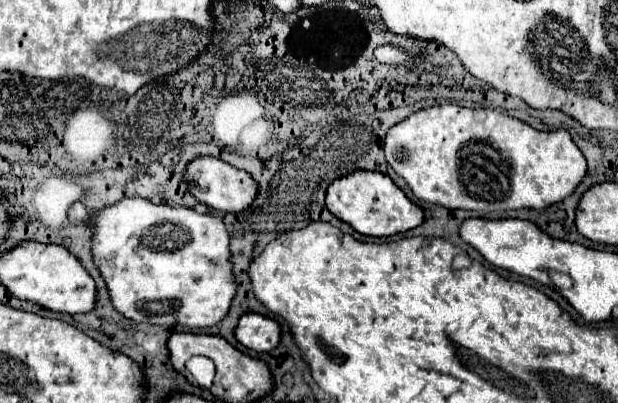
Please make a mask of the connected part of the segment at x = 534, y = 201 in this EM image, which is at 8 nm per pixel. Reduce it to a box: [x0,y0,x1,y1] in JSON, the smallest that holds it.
[385,104,587,210]

